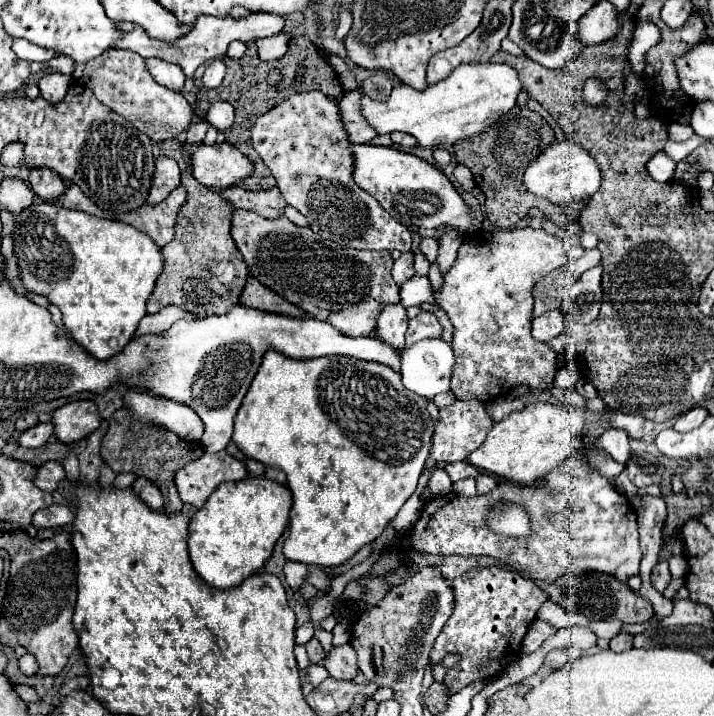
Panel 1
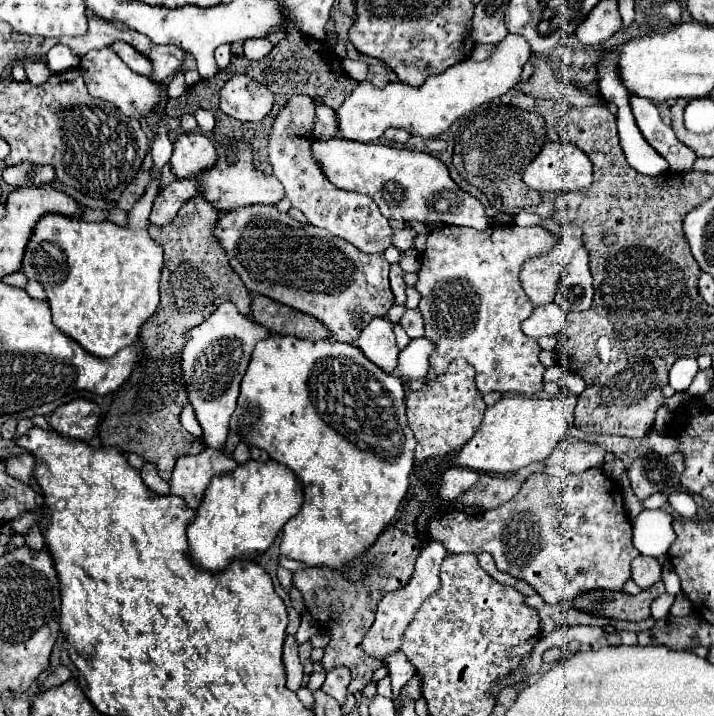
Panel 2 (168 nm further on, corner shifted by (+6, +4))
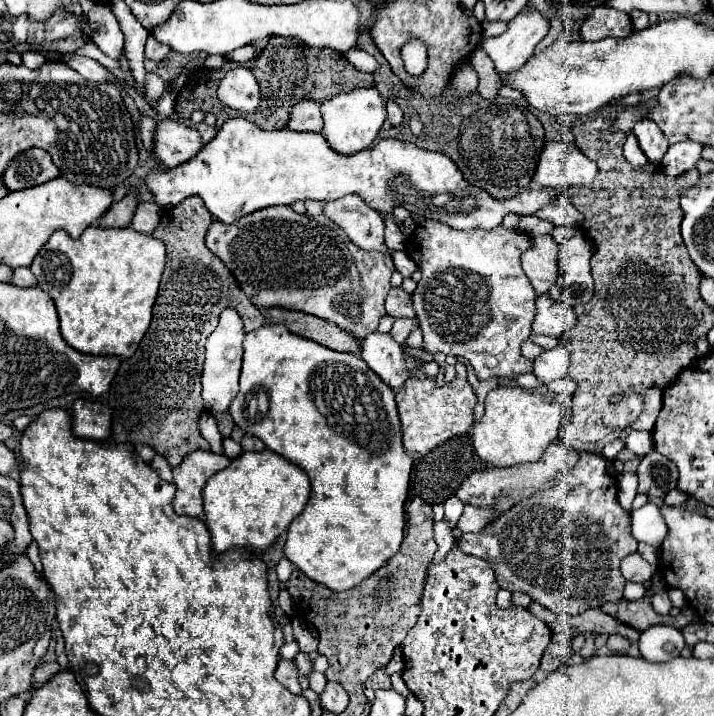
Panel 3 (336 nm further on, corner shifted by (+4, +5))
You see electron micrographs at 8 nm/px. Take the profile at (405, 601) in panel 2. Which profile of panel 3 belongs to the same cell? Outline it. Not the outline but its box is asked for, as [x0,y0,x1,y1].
[433,520,455,562]

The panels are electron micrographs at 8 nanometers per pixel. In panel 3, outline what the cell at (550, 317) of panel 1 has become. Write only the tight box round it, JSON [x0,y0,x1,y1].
[533,294,577,338]

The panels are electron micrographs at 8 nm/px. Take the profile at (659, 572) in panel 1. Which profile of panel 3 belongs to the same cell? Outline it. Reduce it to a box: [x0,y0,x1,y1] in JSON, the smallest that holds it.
[621,552,655,584]

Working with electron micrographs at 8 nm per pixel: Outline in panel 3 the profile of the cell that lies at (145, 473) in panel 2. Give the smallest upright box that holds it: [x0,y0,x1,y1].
[151,454,173,482]

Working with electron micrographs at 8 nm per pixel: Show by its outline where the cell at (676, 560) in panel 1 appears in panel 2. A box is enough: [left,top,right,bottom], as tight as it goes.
[663,563,681,595]

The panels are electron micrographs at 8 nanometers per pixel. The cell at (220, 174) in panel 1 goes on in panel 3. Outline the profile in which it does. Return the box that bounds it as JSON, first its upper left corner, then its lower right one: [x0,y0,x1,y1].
[153,118,203,168]

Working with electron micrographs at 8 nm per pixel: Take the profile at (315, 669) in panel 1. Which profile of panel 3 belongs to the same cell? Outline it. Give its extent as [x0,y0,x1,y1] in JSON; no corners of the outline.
[307,670,327,694]

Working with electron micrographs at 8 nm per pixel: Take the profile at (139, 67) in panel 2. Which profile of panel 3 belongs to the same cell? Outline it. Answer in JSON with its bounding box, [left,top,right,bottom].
[87,4,123,60]

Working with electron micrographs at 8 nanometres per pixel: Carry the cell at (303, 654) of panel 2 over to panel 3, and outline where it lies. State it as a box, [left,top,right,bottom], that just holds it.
[295,652,311,686]

